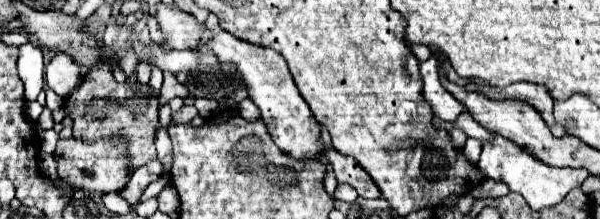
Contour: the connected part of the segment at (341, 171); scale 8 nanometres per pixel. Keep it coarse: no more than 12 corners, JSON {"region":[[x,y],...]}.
{"region":[[327,148],[337,180],[361,198],[381,198],[377,184],[351,156]]}

